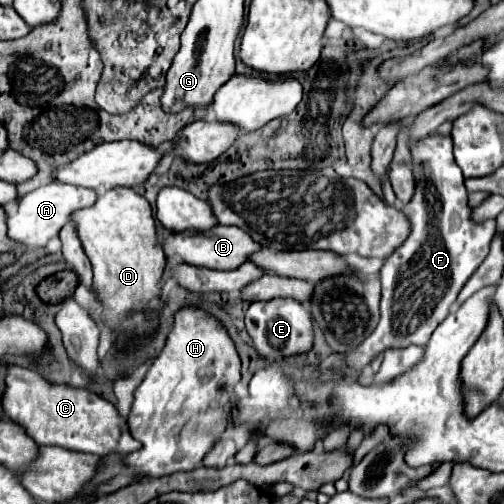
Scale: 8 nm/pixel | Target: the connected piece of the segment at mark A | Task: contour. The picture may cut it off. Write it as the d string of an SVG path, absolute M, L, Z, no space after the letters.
M49 183L45 187L39 187L31 193L27 193L19 201L19 209L15 215L7 217L7 237L21 243L27 249L39 249L45 247L51 237L55 237L61 227L69 221L69 215L77 209L89 207L97 199L97 193L93 189L81 189L75 185L61 185L61 183Z

